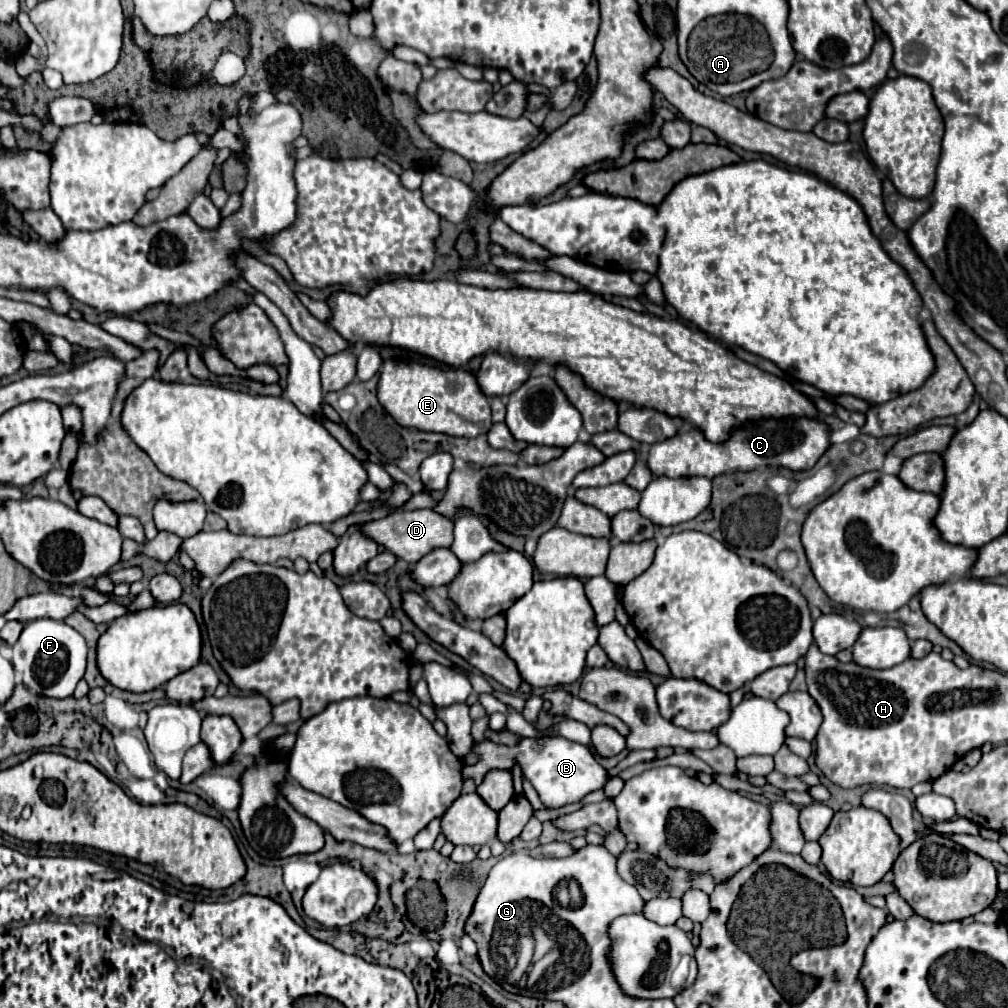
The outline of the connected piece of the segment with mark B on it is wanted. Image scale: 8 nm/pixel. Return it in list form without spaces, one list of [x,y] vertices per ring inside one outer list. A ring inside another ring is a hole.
[[[550,736],[550,738],[538,740],[538,742],[532,738],[524,738],[518,746],[512,746],[512,748],[484,740],[482,744],[474,744],[472,750],[480,756],[480,762],[474,766],[464,766],[464,770],[462,770],[464,778],[474,778],[476,784],[480,784],[488,770],[492,770],[492,768],[512,770],[514,762],[518,762],[522,766],[522,776],[534,784],[534,788],[546,808],[560,808],[560,806],[578,802],[586,794],[600,790],[608,780],[608,770],[602,764],[598,764],[598,760],[592,756],[588,746],[570,742],[562,736]]]

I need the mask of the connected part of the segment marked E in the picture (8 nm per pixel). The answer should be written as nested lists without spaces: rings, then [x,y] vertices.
[[[384,362],[378,380],[378,402],[400,424],[424,432],[442,432],[448,436],[478,436],[492,426],[490,400],[482,394],[472,372],[462,368],[438,368],[420,362]]]

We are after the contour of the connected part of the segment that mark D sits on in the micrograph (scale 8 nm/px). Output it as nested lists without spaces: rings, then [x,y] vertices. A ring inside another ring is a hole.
[[[402,510],[388,514],[386,518],[368,522],[362,526],[366,536],[376,540],[378,544],[384,544],[386,550],[396,554],[398,558],[416,564],[424,554],[430,554],[436,548],[450,548],[452,544],[452,532],[454,532],[454,520],[444,518],[436,510]]]

